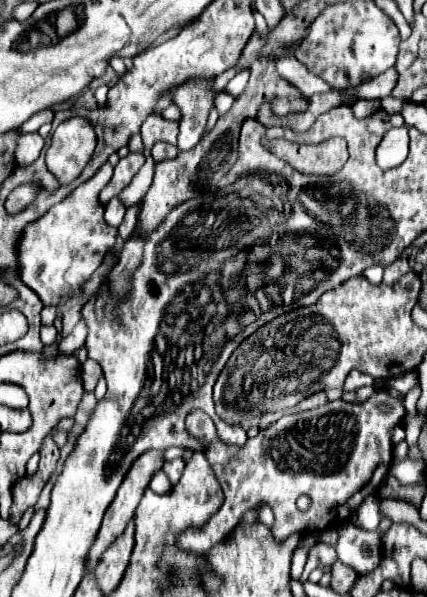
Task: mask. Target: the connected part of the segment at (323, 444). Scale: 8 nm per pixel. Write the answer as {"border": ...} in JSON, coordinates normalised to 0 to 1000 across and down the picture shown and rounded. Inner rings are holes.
{"border":[[[881,653],[852,673],[806,673],[778,670],[749,683],[674,693],[651,707],[609,720],[600,734],[585,734],[567,754],[548,747],[525,747],[506,734],[506,717],[487,693],[473,687],[450,690],[436,700],[436,717],[450,730],[473,740],[492,740],[482,767],[496,777],[511,807],[525,821],[525,844],[487,881],[468,888],[440,884],[422,894],[422,911],[454,925],[492,921],[501,911],[548,884],[562,868],[590,851],[590,844],[623,841],[646,861],[646,894],[660,905],[689,891],[712,888],[759,888],[763,861],[782,858],[782,848],[843,848],[843,841],[885,817],[904,777],[918,774],[918,720],[946,700],[946,680],[937,667],[913,663],[904,653]],[[885,673],[913,680],[909,693],[885,690]],[[881,791],[881,811],[862,821],[862,807]],[[698,831],[721,831],[731,838],[717,858],[693,851]]]}

